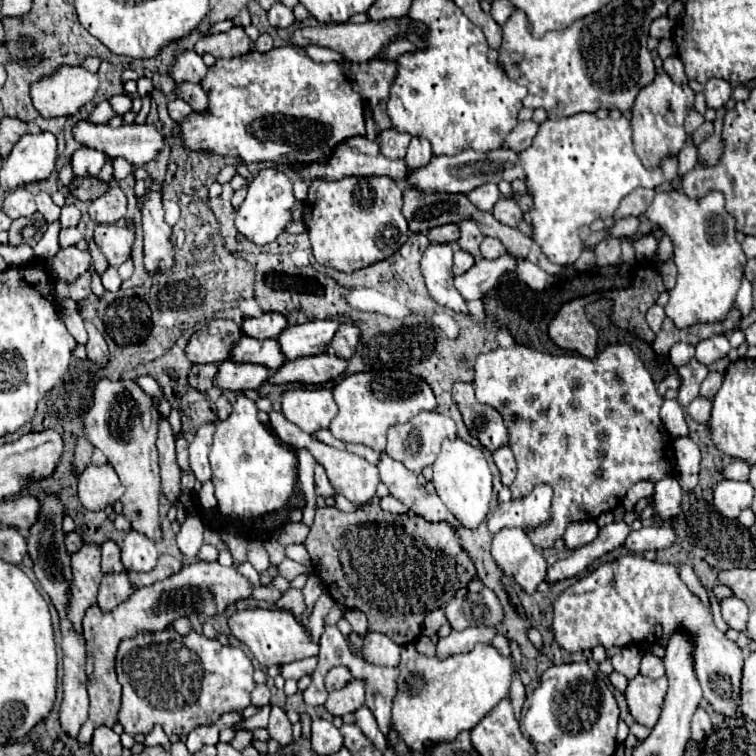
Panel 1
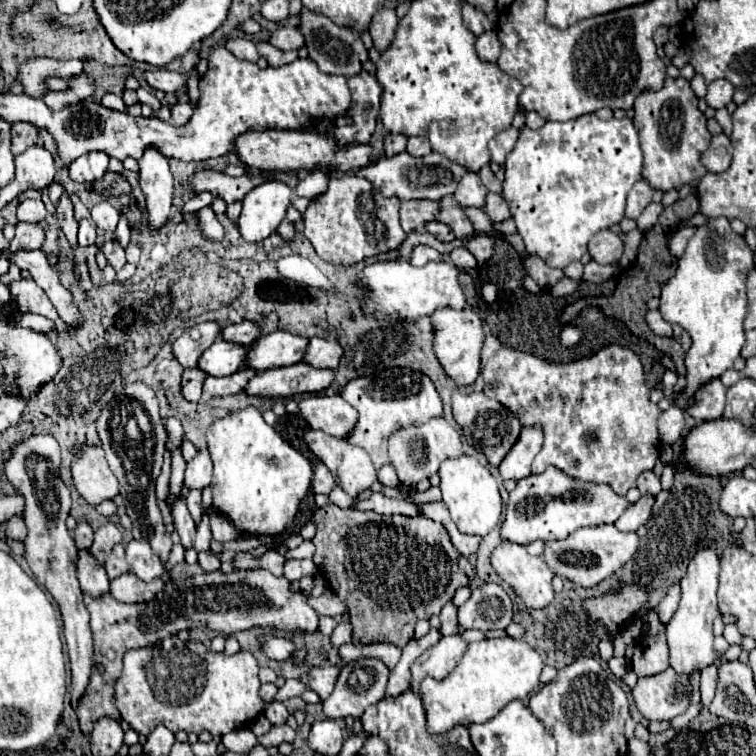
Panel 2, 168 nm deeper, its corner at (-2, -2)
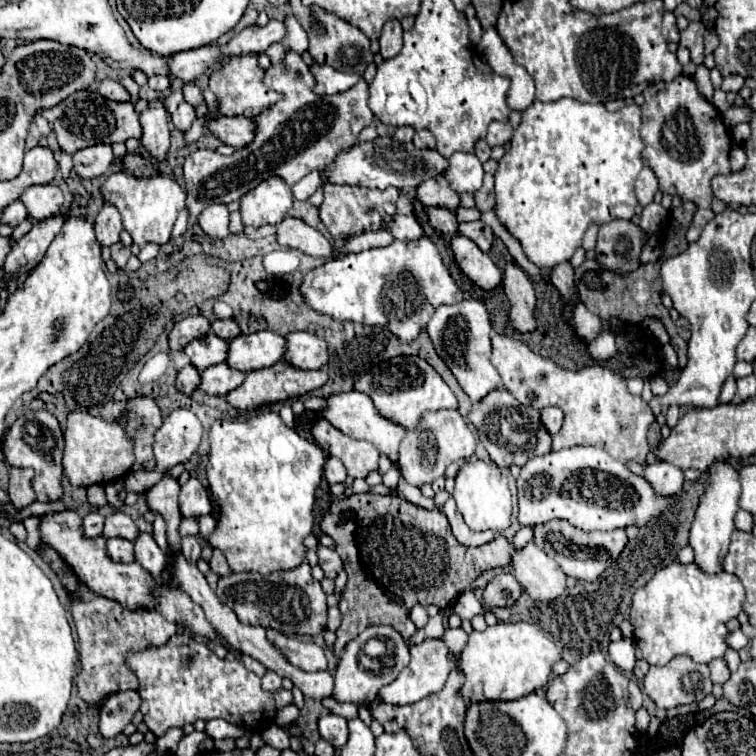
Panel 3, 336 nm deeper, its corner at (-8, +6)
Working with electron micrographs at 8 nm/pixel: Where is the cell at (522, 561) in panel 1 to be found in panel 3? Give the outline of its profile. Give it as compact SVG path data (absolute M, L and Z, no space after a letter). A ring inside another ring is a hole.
M532 541L520 553L512 555L512 567L514 567L512 569L514 577L534 601L554 601L566 591L566 575L560 569L560 565L552 557L548 557L540 547L536 547Z

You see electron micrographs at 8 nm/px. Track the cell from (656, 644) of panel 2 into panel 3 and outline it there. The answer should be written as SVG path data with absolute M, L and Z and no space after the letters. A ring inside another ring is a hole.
M678 559L668 563L632 595L630 623L642 657L658 667L670 663L670 659L678 655L688 655L706 664L716 657L724 657L728 649L726 623L742 611L744 597L744 585L732 573L720 571L710 575L696 563L684 565Z

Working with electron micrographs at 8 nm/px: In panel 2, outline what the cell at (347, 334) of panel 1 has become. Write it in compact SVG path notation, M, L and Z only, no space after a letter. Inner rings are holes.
M314 337L314 339L310 339L310 349L308 349L304 361L318 369L336 369L342 353L344 353L344 349L342 349L340 341Z

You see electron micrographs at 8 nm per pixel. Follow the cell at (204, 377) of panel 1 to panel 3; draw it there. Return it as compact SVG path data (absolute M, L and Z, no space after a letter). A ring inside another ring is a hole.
M186 365L176 377L176 387L184 395L192 395L192 391L198 389L198 385L200 385L200 371L194 365Z

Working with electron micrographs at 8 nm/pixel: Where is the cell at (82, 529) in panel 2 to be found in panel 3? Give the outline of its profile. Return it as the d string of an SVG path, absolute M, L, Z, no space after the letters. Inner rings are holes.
M88 513L84 517L84 529L88 537L100 537L104 529L104 517L100 513Z

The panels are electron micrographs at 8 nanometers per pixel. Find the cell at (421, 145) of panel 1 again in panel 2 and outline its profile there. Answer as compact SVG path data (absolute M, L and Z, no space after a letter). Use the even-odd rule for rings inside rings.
M408 137L408 149L406 151L414 157L424 157L432 149L430 149L430 143L426 141L426 137Z

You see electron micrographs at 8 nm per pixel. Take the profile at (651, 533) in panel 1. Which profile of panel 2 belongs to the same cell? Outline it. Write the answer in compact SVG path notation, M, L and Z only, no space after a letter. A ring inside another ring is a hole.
M610 523L598 527L582 527L566 539L546 543L544 559L556 575L566 577L572 583L588 589L604 581L614 571L618 571L626 561L630 561L638 551L638 543L640 537L636 533L622 533Z

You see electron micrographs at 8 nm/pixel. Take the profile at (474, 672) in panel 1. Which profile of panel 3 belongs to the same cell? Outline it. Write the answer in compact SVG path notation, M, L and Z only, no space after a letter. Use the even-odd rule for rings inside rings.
M498 621L486 631L474 631L468 639L466 649L460 653L460 669L466 675L466 683L460 693L466 701L512 701L538 687L548 685L552 675L552 665L560 661L560 649L532 623L524 621Z

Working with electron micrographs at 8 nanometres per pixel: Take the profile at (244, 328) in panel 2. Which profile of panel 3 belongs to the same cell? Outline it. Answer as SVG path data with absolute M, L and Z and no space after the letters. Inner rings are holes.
M216 319L216 321L212 321L210 329L214 335L218 335L220 339L226 339L226 341L240 335L240 327L236 325L234 319Z

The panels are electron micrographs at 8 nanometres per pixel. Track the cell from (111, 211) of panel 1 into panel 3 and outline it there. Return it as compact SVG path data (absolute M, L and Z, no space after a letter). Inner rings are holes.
M104 205L100 209L100 213L96 215L94 229L96 229L96 239L100 245L110 247L110 245L118 243L120 231L122 231L122 221L120 221L118 209L114 205Z

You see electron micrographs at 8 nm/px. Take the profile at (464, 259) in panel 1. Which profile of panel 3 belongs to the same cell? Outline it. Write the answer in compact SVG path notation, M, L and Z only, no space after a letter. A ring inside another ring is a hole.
M454 235L450 241L450 249L462 273L468 279L472 279L480 289L490 291L496 285L500 285L502 281L500 269L494 265L494 261L486 253L478 249L478 245L472 239L464 235Z

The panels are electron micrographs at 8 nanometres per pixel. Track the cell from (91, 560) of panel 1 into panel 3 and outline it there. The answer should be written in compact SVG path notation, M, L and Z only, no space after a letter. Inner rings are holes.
M116 511L114 515L106 517L106 525L104 525L104 537L108 539L108 537L114 537L114 535L126 535L128 541L136 541L136 537L140 535L140 529L132 521L132 517Z

